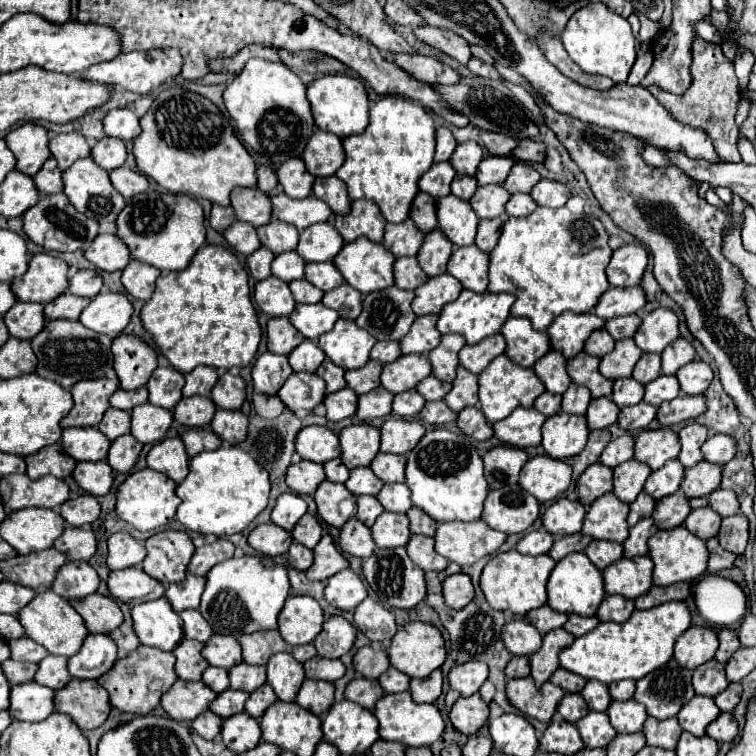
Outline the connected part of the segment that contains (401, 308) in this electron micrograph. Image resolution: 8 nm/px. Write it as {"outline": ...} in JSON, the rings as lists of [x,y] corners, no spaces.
{"outline":[[[396,285],[368,293],[356,325],[366,329],[378,341],[400,341],[416,319],[410,309],[412,299],[414,291],[404,291]]]}

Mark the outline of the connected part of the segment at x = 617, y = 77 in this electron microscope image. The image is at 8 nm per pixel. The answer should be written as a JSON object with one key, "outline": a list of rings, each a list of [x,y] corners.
{"outline":[[[590,3],[578,9],[562,33],[562,43],[569,57],[583,71],[606,75],[614,83],[624,83],[636,61],[636,39],[632,35],[630,23],[624,17],[610,11],[604,3]]]}

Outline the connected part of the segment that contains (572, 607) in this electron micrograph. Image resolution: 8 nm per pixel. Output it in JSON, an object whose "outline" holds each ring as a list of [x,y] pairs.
{"outline":[[[574,553],[566,555],[566,559],[558,561],[556,567],[550,573],[548,579],[548,605],[566,615],[582,615],[582,617],[592,617],[604,599],[604,581],[602,581],[602,571],[596,569],[590,559],[584,553]]]}

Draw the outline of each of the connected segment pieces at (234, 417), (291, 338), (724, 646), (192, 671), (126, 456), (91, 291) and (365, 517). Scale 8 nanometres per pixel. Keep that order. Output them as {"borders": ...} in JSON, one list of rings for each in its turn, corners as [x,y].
{"borders":[[[[216,409],[214,419],[212,419],[212,423],[210,423],[210,429],[212,429],[222,441],[228,441],[230,445],[238,445],[240,441],[246,439],[248,417],[242,415],[242,411]]],[[[274,317],[266,325],[266,339],[268,339],[268,351],[288,355],[294,347],[298,347],[304,341],[304,335],[300,335],[290,325],[288,317]]],[[[722,629],[722,631],[718,633],[718,641],[720,641],[720,647],[718,647],[718,651],[716,651],[714,657],[716,657],[720,663],[726,663],[726,661],[740,649],[738,635],[736,635],[736,631],[732,631],[732,629]]],[[[182,639],[180,645],[172,651],[176,657],[176,675],[180,679],[186,681],[198,681],[204,673],[204,669],[208,667],[208,661],[200,655],[202,651],[202,643],[200,641],[190,641],[190,639]]],[[[122,435],[116,441],[112,441],[112,447],[108,451],[108,459],[106,461],[108,461],[108,465],[114,471],[128,473],[134,467],[140,451],[142,451],[142,443],[140,441],[136,441],[132,435]]],[[[80,269],[74,277],[70,277],[70,287],[68,291],[78,295],[78,297],[96,297],[102,289],[102,277],[100,273],[92,271],[92,269]]],[[[370,495],[358,497],[358,513],[356,513],[356,517],[358,517],[364,525],[372,527],[374,521],[376,521],[376,517],[378,517],[382,511],[384,511],[384,509],[382,509],[382,505],[378,503],[376,497],[370,497]]]]}

